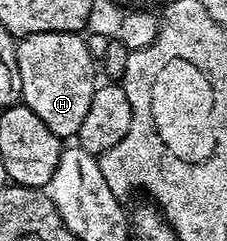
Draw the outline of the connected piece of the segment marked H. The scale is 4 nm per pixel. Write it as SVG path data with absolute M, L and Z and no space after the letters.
M42 32L41 34L26 34L16 42L17 62L19 75L22 78L22 102L29 106L54 132L57 138L67 140L75 139L82 128L82 120L86 120L86 111L90 109L90 100L94 96L98 79L97 63L90 56L90 48L86 48L84 38L79 33L63 34L62 32Z

